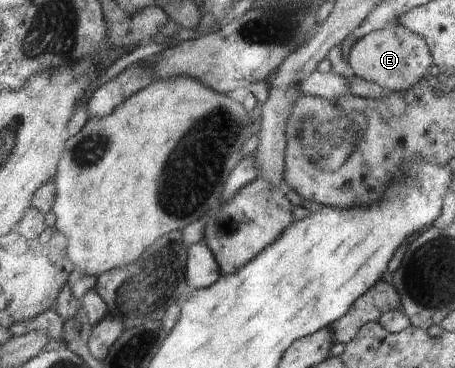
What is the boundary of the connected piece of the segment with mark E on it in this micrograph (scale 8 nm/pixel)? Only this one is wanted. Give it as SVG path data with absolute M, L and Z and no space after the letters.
M396 22L358 39L348 53L347 63L351 75L393 92L410 90L416 84L424 83L428 68L433 66L425 40Z

